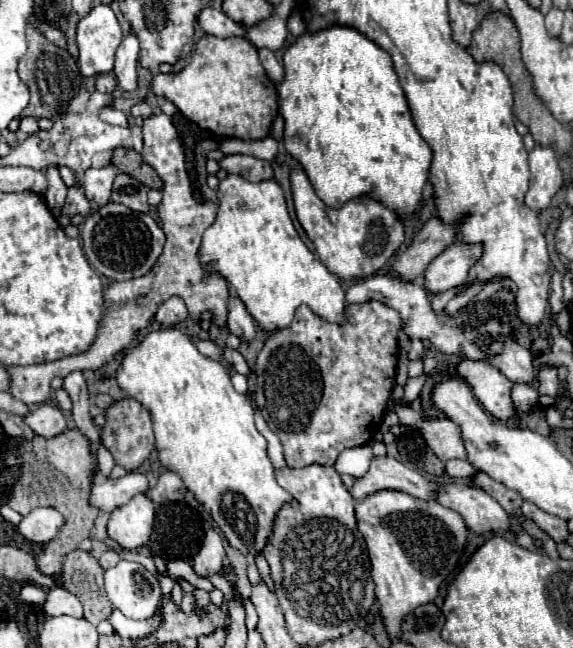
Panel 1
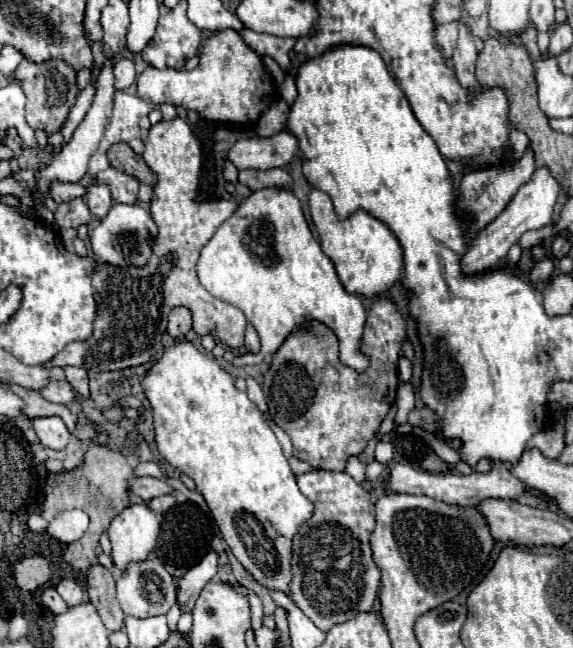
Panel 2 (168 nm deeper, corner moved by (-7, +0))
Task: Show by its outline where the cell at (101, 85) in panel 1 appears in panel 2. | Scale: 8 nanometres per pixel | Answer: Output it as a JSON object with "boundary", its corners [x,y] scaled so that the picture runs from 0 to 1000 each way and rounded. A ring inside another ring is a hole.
{"boundary":[[[208,88],[201,94],[201,134],[222,137],[236,125],[236,100],[229,91]]]}

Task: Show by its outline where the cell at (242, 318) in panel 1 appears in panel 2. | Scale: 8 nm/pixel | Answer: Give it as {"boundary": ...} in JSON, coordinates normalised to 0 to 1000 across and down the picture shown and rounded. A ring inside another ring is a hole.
{"boundary":[[[431,502],[431,514],[428,514],[428,539],[435,545],[452,545],[455,539],[455,526],[452,526],[452,517],[445,514],[445,508],[438,502]]]}

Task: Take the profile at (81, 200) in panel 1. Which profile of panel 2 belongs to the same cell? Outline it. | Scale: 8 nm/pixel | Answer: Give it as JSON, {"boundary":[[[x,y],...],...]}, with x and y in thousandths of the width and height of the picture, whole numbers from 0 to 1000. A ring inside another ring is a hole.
{"boundary":[[[145,307],[106,313],[96,326],[96,344],[106,353],[117,353],[117,350],[134,353],[138,347],[152,347],[155,341],[159,341],[159,326],[152,323]]]}

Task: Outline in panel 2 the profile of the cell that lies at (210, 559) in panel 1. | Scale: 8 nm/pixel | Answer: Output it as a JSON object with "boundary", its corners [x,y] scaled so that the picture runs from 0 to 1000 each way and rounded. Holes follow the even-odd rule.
{"boundary":[[[365,850],[354,866],[340,875],[333,875],[312,897],[312,909],[309,909],[309,934],[316,943],[337,943],[337,934],[354,909],[354,903],[361,897],[372,894],[372,887],[379,884],[379,853]]]}

